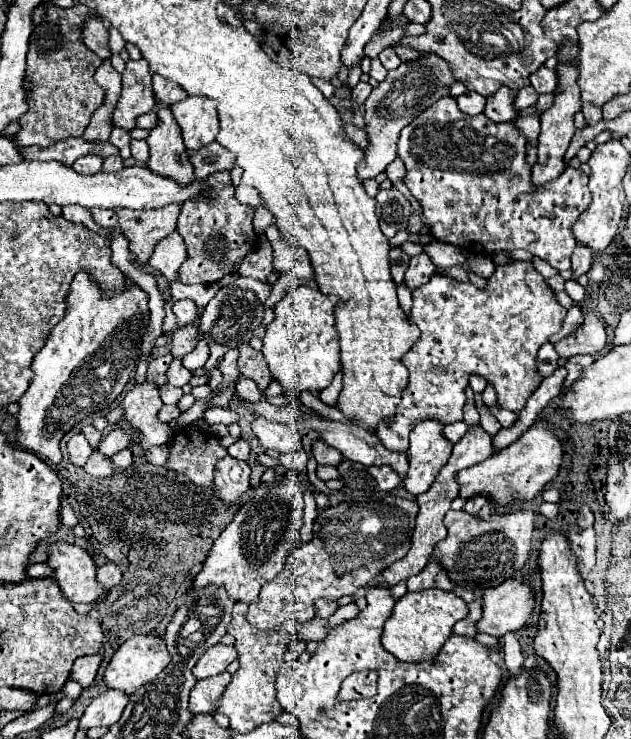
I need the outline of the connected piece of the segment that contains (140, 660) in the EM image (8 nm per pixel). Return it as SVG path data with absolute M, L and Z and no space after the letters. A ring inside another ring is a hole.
M156 633L134 635L114 653L112 661L108 663L108 667L104 671L104 683L110 689L118 689L126 695L132 695L138 687L150 683L168 663L170 663L170 655L166 651L166 643L162 637L158 637Z

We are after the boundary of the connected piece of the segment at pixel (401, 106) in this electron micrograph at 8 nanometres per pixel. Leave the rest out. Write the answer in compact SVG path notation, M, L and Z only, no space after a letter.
M422 53L418 63L402 63L398 69L388 71L386 79L372 89L366 99L366 131L370 137L370 145L366 149L366 159L358 167L360 179L376 177L398 157L398 137L402 127L406 127L414 117L418 117L426 107L434 105L440 97L450 97L450 85L454 81L454 73L446 59L434 53Z

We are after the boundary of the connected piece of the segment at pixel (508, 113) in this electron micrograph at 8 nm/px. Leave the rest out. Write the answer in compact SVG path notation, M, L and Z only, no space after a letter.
M500 87L492 97L488 97L484 115L494 123L504 123L504 121L516 119L516 111L512 109L514 97L516 97L516 91L512 91L510 87Z

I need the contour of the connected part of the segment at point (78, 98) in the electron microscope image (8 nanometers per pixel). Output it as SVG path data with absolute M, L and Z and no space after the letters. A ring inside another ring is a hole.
M42 3L46 5L46 13L42 23L38 23L32 31L30 37L30 49L28 49L28 61L26 61L26 73L24 73L24 83L30 87L26 91L26 103L28 103L28 111L26 115L22 115L20 123L20 131L18 135L14 135L14 143L20 147L50 147L56 141L68 139L68 137L80 137L84 133L84 129L90 123L92 113L104 103L104 89L94 81L94 73L96 69L102 65L102 59L98 59L98 55L94 55L80 37L80 29L82 29L82 21L86 17L94 15L94 9L80 5L80 7L72 7L72 9L60 9L56 5L50 3Z

